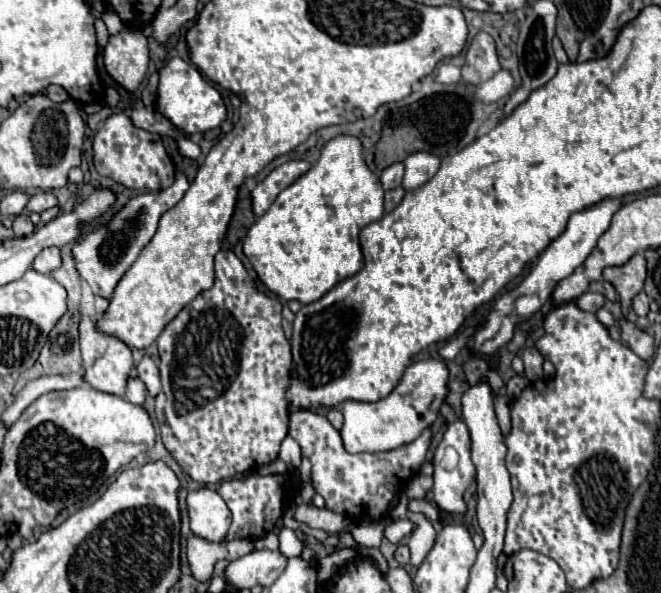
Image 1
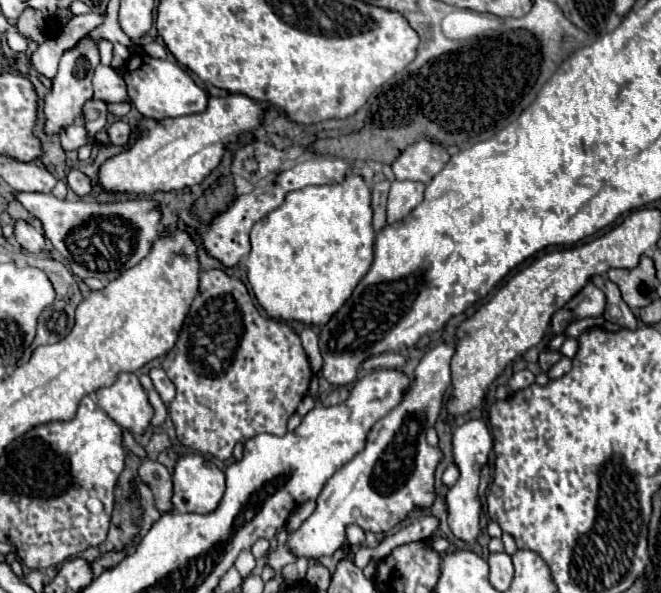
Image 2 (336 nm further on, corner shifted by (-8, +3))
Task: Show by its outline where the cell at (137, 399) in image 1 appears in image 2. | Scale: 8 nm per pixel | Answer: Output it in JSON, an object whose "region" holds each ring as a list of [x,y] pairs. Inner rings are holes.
{"region":[[[150,390],[150,392],[148,392],[148,398],[150,398],[150,404],[154,406],[154,418],[152,418],[152,426],[160,426],[160,424],[164,424],[166,416],[168,416],[168,410],[166,410],[164,402],[160,400],[158,392],[156,392],[156,390]]]}

